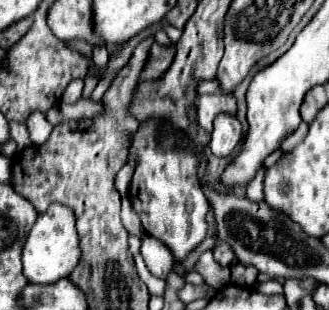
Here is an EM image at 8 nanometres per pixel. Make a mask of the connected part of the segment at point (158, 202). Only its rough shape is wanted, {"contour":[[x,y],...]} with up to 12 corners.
{"contour":[[141,123],[129,199],[183,263],[207,235],[197,157]]}

